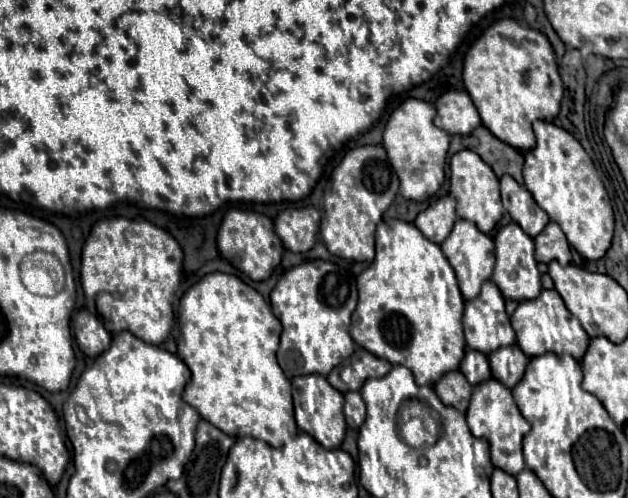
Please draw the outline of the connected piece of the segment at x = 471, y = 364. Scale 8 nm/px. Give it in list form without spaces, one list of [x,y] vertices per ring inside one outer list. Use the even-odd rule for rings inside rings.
[[[468,349],[462,363],[460,363],[460,371],[464,373],[464,377],[468,379],[468,383],[472,385],[480,385],[484,381],[490,379],[490,367],[488,367],[488,357],[480,351],[472,351]]]

